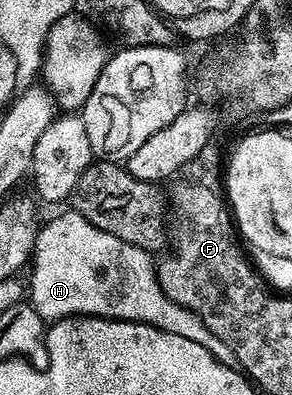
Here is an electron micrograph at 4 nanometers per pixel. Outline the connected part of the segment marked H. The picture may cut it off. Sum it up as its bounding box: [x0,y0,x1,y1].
[30,212,236,366]

